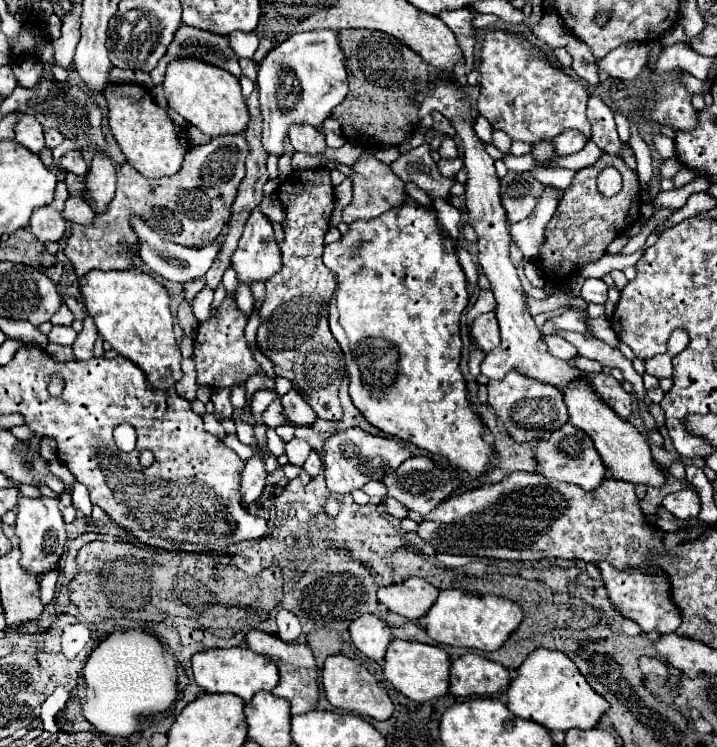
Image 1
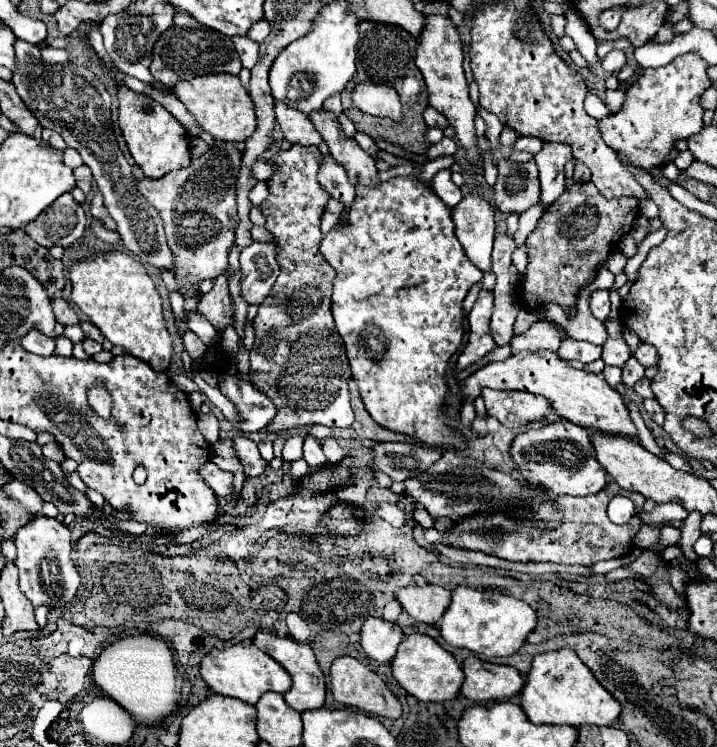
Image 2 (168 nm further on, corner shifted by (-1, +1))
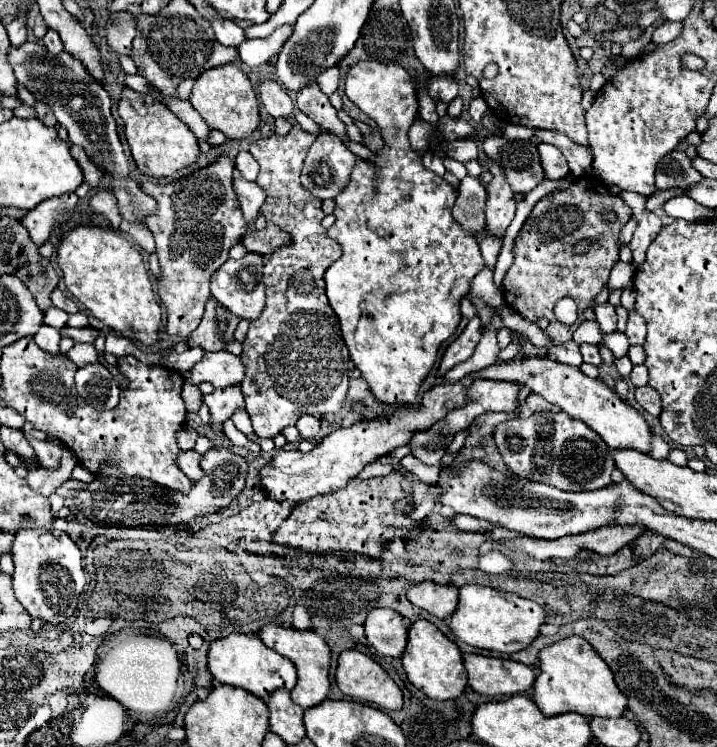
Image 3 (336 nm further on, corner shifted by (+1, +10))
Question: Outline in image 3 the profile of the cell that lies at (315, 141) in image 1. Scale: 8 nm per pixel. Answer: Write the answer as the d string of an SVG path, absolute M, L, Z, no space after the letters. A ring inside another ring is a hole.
M262 79L258 85L258 93L260 93L260 101L266 107L266 111L272 117L290 117L294 103L290 99L290 95L286 93L286 89L282 85L278 85L272 79Z

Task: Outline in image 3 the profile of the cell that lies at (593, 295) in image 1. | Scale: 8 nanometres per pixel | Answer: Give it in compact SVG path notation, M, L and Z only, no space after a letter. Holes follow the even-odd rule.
M610 303L596 307L596 323L600 325L602 335L610 335L616 331L616 311Z

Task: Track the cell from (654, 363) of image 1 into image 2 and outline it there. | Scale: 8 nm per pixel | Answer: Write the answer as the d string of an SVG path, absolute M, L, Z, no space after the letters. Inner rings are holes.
M640 344L638 352L634 354L636 360L644 366L644 368L650 368L650 366L658 366L658 352L654 346L650 344Z

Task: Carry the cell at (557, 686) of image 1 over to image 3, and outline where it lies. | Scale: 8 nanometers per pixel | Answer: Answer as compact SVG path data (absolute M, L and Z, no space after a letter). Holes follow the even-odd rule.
M566 637L540 651L540 675L534 683L534 701L544 715L562 715L568 711L586 717L620 717L626 711L626 695L614 683L606 661L582 637Z

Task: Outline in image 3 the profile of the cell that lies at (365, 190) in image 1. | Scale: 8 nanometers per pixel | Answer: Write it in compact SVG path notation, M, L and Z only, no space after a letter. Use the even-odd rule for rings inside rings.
M310 83L298 91L296 107L302 113L306 113L314 123L324 127L328 133L338 135L338 137L346 137L344 123L338 119L336 109L330 105L328 97L320 91L320 87L316 83Z

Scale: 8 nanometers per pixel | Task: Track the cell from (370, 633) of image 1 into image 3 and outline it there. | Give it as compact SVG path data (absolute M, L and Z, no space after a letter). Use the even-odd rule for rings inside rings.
M372 609L366 623L368 643L388 657L402 657L408 641L408 623L394 609Z

